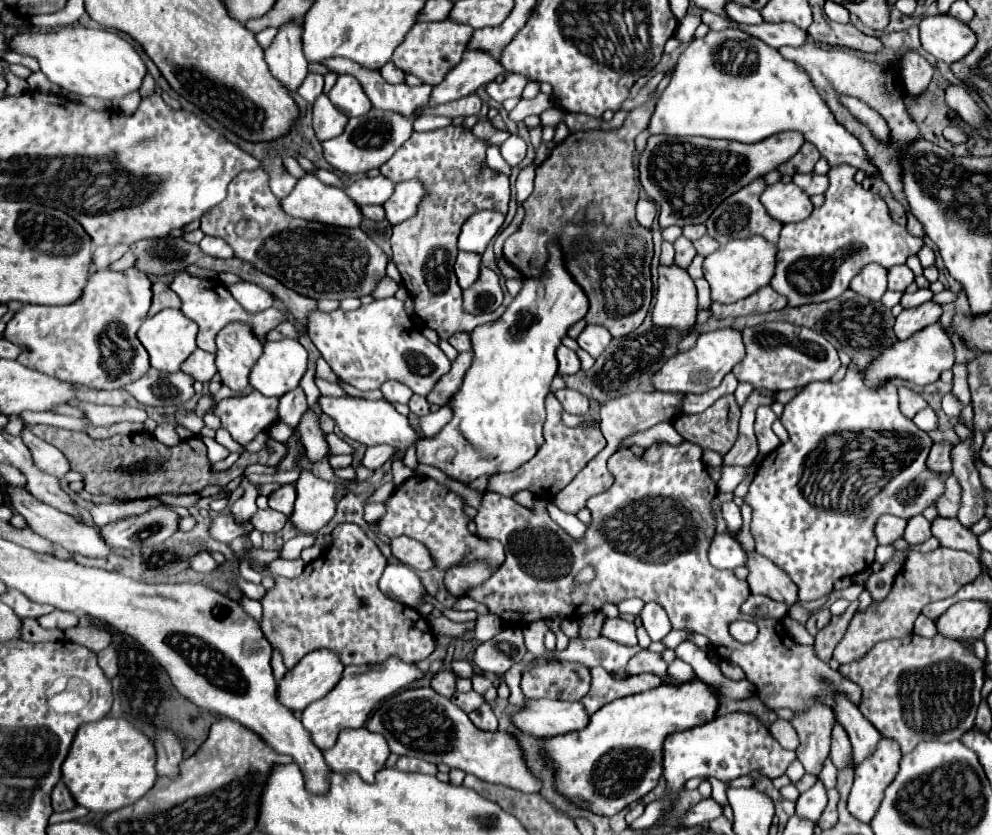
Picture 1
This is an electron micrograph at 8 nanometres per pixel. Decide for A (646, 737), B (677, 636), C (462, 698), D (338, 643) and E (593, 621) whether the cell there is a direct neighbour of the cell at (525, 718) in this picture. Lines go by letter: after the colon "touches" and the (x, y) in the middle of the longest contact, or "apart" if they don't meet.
A: touches (568, 731)
B: apart
C: apart
D: apart
E: apart

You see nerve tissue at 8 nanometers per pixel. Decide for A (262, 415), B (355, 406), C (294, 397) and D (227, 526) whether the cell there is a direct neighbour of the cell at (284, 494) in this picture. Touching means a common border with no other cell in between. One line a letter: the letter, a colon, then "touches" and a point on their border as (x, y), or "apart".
A: apart
B: apart
C: apart
D: apart

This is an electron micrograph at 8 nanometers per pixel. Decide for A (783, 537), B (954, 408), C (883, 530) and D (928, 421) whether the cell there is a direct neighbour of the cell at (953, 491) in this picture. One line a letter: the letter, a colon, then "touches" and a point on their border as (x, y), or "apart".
A: touches (944, 491)
B: apart
C: apart
D: apart

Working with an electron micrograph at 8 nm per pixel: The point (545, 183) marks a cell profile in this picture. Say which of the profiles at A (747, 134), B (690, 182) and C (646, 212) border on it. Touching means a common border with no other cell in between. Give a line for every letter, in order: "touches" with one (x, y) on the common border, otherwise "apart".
A: touches (651, 114)
B: touches (638, 176)
C: touches (636, 217)

